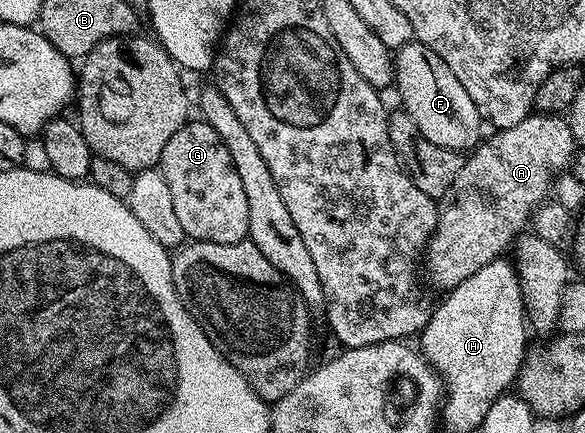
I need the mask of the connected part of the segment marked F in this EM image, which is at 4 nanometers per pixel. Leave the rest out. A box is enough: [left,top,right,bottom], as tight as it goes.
[395,39,483,151]

